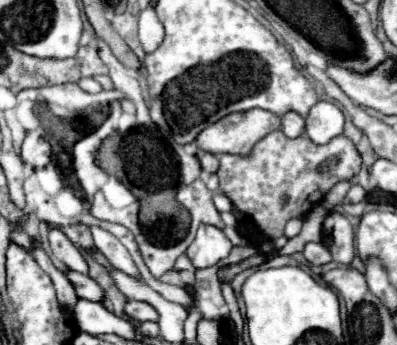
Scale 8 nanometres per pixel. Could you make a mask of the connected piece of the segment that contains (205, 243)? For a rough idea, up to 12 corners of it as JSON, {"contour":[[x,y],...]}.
{"contour":[[202,224],[188,248],[192,266],[210,268],[226,258],[232,242]]}

